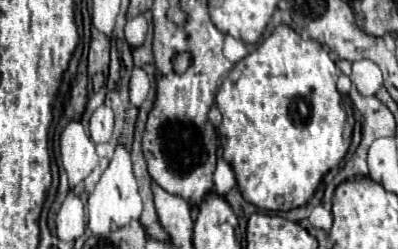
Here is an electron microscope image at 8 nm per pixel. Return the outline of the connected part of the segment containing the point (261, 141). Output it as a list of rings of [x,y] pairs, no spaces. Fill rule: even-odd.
[[[279,25],[253,53],[249,53],[245,59],[241,59],[239,63],[235,63],[235,67],[229,71],[229,75],[221,83],[221,87],[217,91],[217,97],[215,97],[215,105],[217,105],[217,109],[223,115],[221,125],[219,125],[219,141],[221,141],[221,147],[223,147],[223,159],[233,167],[235,177],[237,177],[237,187],[239,187],[241,195],[245,197],[245,201],[249,201],[255,207],[265,209],[265,211],[289,211],[289,209],[301,207],[301,205],[305,205],[311,199],[311,195],[315,193],[315,189],[321,183],[323,175],[329,169],[337,167],[341,163],[341,159],[347,155],[349,145],[351,145],[351,133],[353,133],[355,121],[353,121],[353,115],[343,107],[341,93],[335,87],[337,77],[339,77],[339,71],[337,71],[333,59],[329,57],[329,53],[317,41],[311,41],[311,39],[305,41],[305,39],[301,39],[287,25]]]

